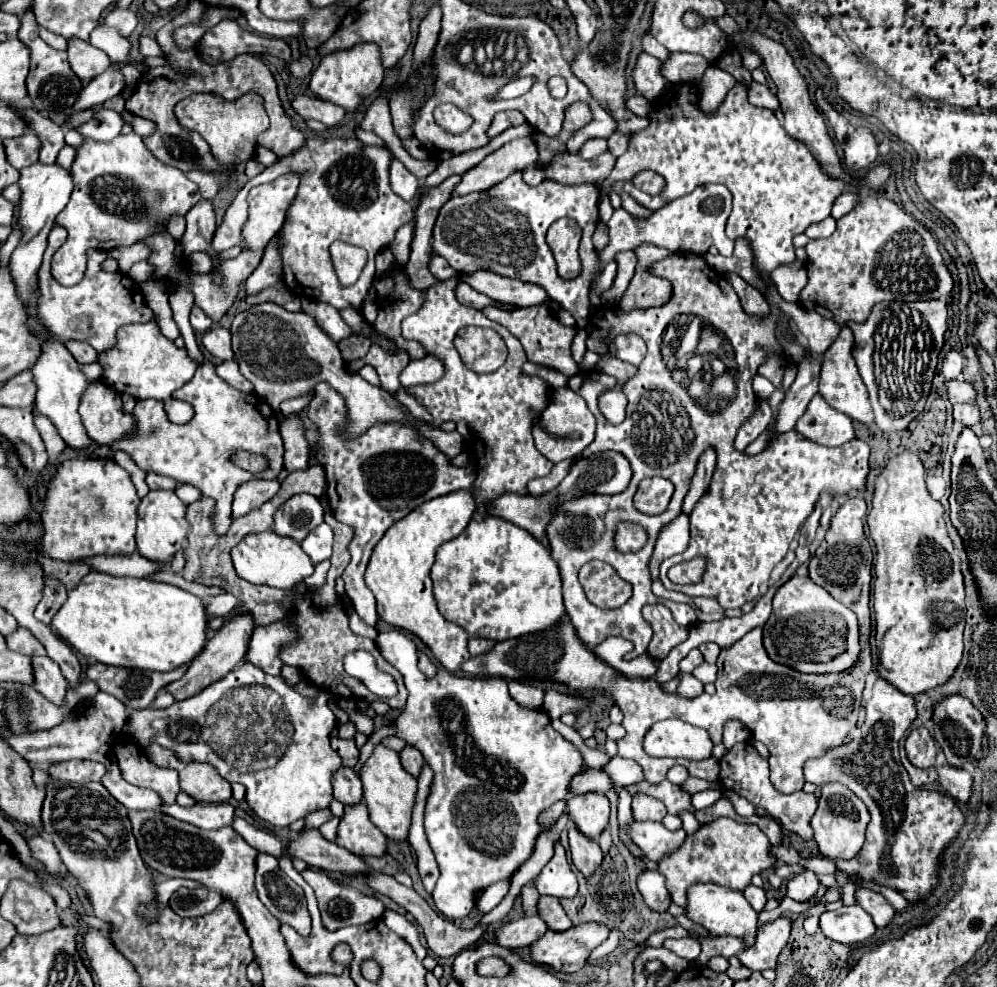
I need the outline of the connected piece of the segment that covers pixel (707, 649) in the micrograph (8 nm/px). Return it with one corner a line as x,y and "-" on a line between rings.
701,644
699,646
699,650
701,650
701,654
703,654
703,658
705,658
705,662
709,662
709,664
715,664
715,660
717,660
717,656
719,656
719,646
717,644

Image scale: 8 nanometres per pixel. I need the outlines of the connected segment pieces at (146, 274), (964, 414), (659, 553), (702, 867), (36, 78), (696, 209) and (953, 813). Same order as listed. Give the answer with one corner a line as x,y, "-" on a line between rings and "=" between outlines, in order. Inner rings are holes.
147,260
133,264
129,270
129,276
137,283
145,282
147,278
151,278
151,274
153,274
153,266
=
955,404
953,406
953,418
955,422
961,422
967,428
973,428
979,424
979,408
973,404
=
681,514
661,530
653,558
651,558
651,568
661,564
667,556
675,556
683,552
687,544
689,544
689,516
=
717,818
715,822
709,822
709,824
703,824
695,834
687,836
683,846
679,846
679,850
671,852
667,858
659,860
657,862
657,870
665,876
665,886
671,894
671,900
677,904
677,906
685,906
687,904
687,888
691,884
697,884
697,882
713,882
713,884
719,884
719,886
729,886
729,888
735,888
735,890
745,890
749,884
751,884
751,878
755,874
761,874
763,870
769,870
775,866
777,858
773,856
771,852
771,842
769,838
753,824
739,824
735,820
729,820
729,818
=
31,8
25,10
21,16
19,38
23,38
23,42
31,48
31,72
27,76
27,90
29,90
29,98
33,100
35,108
39,112
45,110
45,112
61,112
65,116
71,116
71,114
67,114
67,110
71,110
71,102
75,100
75,94
79,94
83,84
71,70
71,66
67,62
67,54
53,50
49,44
45,44
41,40
39,26
35,22
35,14
=
699,186
691,194
681,196
673,200
671,204
665,204
661,210
653,212
647,220
635,220
631,214
627,214
623,208
615,210
609,220
609,246
599,252
603,258
601,262
611,262
617,252
621,250
633,250
641,242
651,242
655,246
667,248
671,252
691,252
691,254
705,254
709,246
715,246
719,254
731,256
733,254
733,242
725,234
725,224
731,212
731,192
725,186
=
879,678
873,686
871,700
867,702
863,738
859,742
853,740
851,744
829,750
825,756
813,758
805,764
807,782
813,782
815,786
823,786
827,782
845,784
865,802
871,814
865,832
865,844
859,854
855,854
855,858
847,862
835,862
837,886
831,886
823,898
815,902
799,903
784,896
776,909
763,911
757,916
757,926
773,922
785,913
798,914
815,904
841,900
841,888
853,880
853,874
863,882
875,882
879,886
897,890
913,904
925,902
933,894
933,888
939,884
941,856
945,848
957,838
965,824
965,816
951,796
937,790
917,790
911,784
907,770
901,766
899,740
915,718
915,700
899,692
885,678

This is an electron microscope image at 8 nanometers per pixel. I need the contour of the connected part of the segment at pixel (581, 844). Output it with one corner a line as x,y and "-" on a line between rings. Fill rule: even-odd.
573,824
569,826
569,848
571,848
573,866
585,878
589,878
601,866
603,852
601,852
599,844
591,838
585,838

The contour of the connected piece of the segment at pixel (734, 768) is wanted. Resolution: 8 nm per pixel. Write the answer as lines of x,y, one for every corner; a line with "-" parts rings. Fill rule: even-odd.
749,742
735,744
731,750
727,750
727,754
721,758
719,782
723,784
723,788
733,790
735,794
747,798
753,806
767,810
773,816
773,820
777,820
785,830
797,832
805,840
813,838
811,818
813,818
813,814
817,810
815,794
805,794
803,790
793,792
793,794
781,794
779,790
775,790
771,780
769,780
769,764
767,764
767,760
763,760

